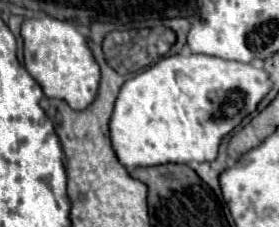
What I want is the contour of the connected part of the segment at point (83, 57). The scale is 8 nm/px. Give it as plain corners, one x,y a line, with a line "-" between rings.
53,16
25,18
21,24
25,70
41,84
47,98
65,100
73,110
87,108
97,96
99,66
87,46
87,40
65,20

